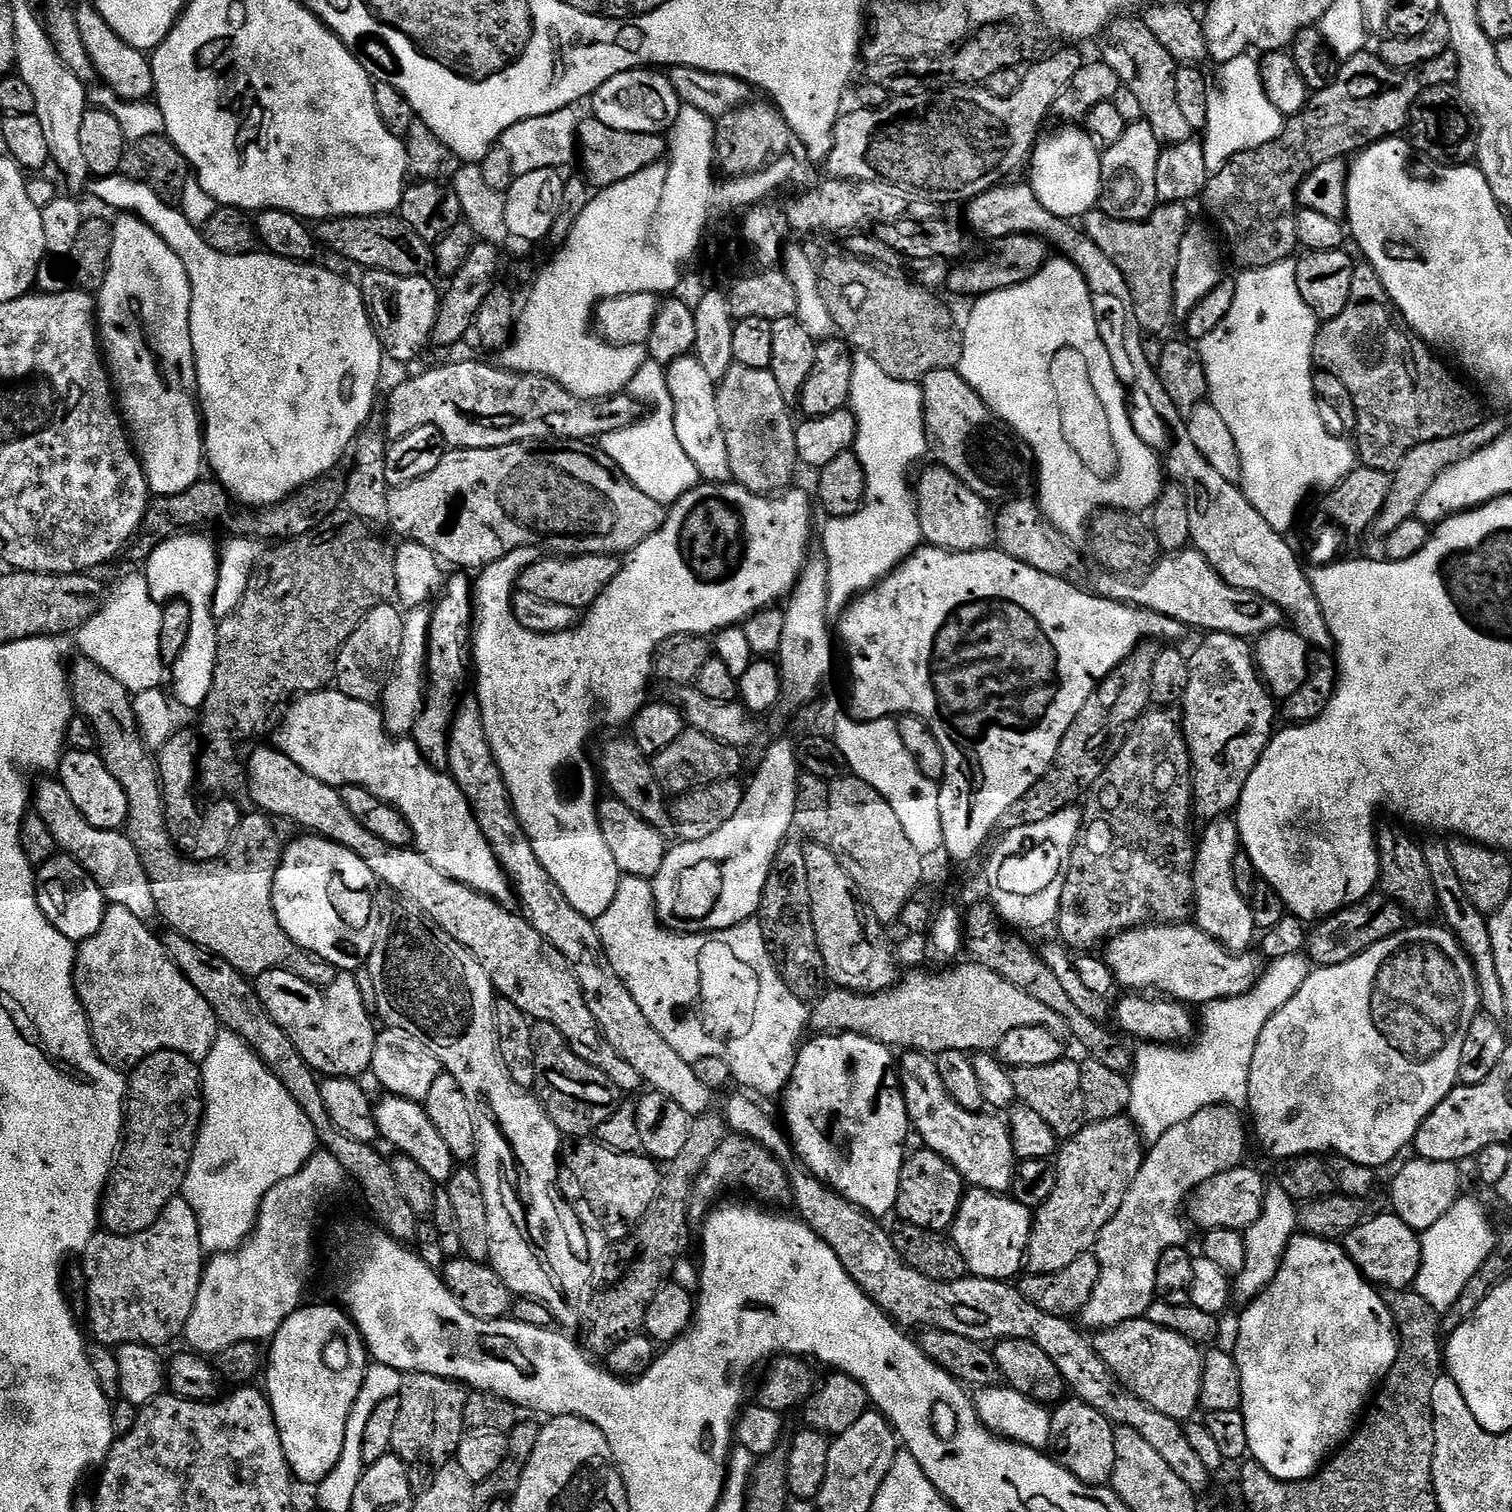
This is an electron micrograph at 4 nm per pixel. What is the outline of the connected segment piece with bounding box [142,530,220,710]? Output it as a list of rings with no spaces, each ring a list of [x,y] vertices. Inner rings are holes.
[[[196,530],[185,531],[162,542],[150,554],[142,572],[148,579],[150,594],[157,604],[163,606],[169,600],[185,600],[192,611],[190,638],[186,638],[186,650],[178,654],[178,662],[170,668],[170,692],[179,707],[181,704],[184,708],[197,710],[203,709],[208,700],[210,686],[214,682],[214,662],[218,662],[218,620],[212,615],[212,598],[220,569],[218,544],[210,537],[199,534],[201,533]]]

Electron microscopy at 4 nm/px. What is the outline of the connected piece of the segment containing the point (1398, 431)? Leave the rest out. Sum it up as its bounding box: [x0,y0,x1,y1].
[1312,262,1486,474]

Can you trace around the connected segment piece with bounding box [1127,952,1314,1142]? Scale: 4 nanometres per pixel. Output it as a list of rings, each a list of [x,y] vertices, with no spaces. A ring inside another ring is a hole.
[[[1304,952],[1278,958],[1261,971],[1259,982],[1246,994],[1203,1005],[1201,1012],[1204,1013],[1198,1016],[1198,1039],[1191,1046],[1141,1043],[1140,1049],[1135,1049],[1134,1063],[1130,1069],[1132,1093],[1127,1110],[1127,1115],[1134,1121],[1141,1137],[1145,1141],[1154,1142],[1162,1138],[1166,1130],[1178,1126],[1178,1122],[1186,1122],[1186,1118],[1194,1118],[1198,1110],[1215,1104],[1227,1104],[1229,1108],[1234,1109],[1247,1105],[1250,1062],[1254,1062],[1254,1046],[1258,1046],[1258,1038],[1262,1038],[1266,1022],[1270,1022],[1270,1018],[1274,1018],[1274,1014],[1278,1014],[1278,1010],[1282,1010],[1282,1006],[1286,1006],[1286,1002],[1290,1002],[1290,998],[1294,998],[1298,990],[1302,990],[1302,982],[1306,982],[1313,970],[1313,965]]]

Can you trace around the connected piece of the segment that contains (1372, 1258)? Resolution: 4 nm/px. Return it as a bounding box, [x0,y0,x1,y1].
[1342,1214,1421,1289]

